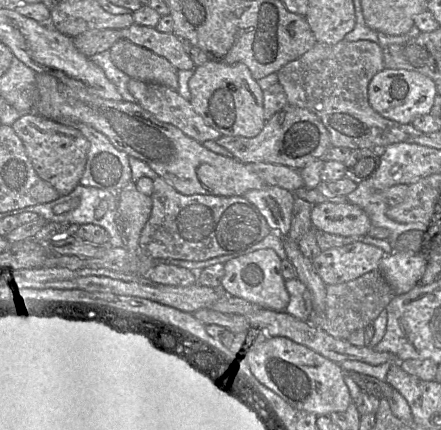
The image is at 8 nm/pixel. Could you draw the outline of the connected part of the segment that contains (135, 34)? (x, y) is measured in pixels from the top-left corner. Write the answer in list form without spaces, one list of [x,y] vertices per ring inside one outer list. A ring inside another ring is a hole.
[[[135,23],[117,30],[120,32],[121,39],[126,39],[164,57],[178,70],[195,68],[194,62],[183,48],[182,40],[172,32],[159,32],[155,27]]]

